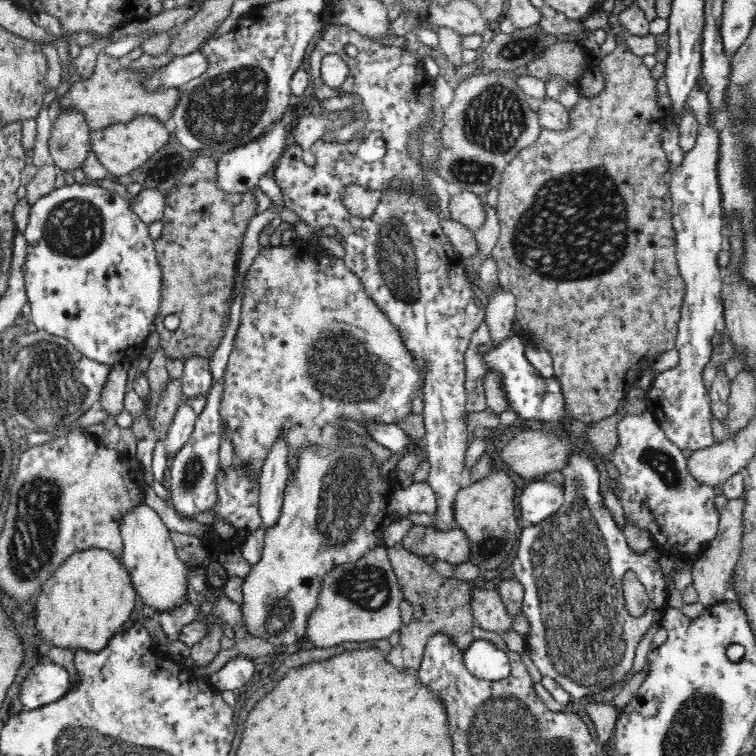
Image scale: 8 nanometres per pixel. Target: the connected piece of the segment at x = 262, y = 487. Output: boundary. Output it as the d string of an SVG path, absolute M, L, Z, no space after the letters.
M281 438L274 442L258 478L260 527L265 531L274 528L280 520L288 480L286 451L286 445Z

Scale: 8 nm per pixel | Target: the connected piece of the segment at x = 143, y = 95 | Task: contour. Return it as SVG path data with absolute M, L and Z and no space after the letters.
M102 51L97 56L96 70L90 80L72 83L65 94L58 99L58 112L79 112L88 125L89 132L100 132L112 124L128 124L137 116L154 115L163 123L171 116L181 90L170 88L166 92L145 92L141 88L150 68L144 73L122 69L116 58Z

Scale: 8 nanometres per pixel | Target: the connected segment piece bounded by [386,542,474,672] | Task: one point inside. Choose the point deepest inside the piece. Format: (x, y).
(440, 604)

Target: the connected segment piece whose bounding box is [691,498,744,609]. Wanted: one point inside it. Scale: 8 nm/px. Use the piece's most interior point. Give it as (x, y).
(712, 569)

